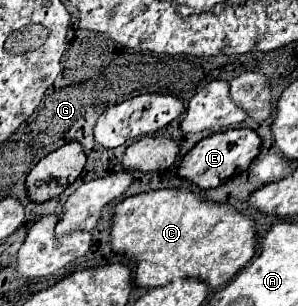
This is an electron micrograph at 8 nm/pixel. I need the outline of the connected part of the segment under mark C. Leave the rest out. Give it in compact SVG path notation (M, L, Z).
M165 188L129 196L115 206L111 216L109 246L111 252L121 252L135 266L135 286L151 290L165 286L177 278L199 278L209 288L217 290L233 280L239 268L255 256L255 226L253 220L241 216L231 206L219 206L207 200L201 200L185 188Z

